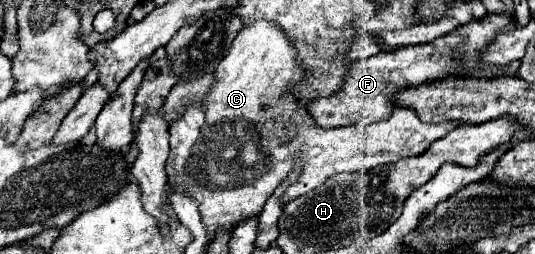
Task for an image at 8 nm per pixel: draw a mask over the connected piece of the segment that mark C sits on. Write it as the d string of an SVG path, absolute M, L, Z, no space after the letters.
M256 20L244 26L238 36L234 38L228 54L216 68L216 84L204 98L206 102L206 122L200 134L198 144L194 146L194 156L190 158L192 176L186 182L188 194L200 202L200 214L208 230L208 238L214 238L218 228L236 226L240 220L248 216L256 216L262 212L262 206L272 196L276 186L288 176L292 170L294 156L302 156L304 170L302 176L292 184L284 194L284 204L318 188L330 176L340 172L368 172L382 164L394 164L402 158L418 156L428 150L428 146L446 136L460 124L466 122L438 122L438 124L424 124L416 116L416 112L408 108L394 108L392 116L384 122L374 124L350 124L342 128L322 128L314 122L308 110L292 96L290 88L300 84L304 68L296 60L296 48L288 42L288 36L278 24L270 20Z

